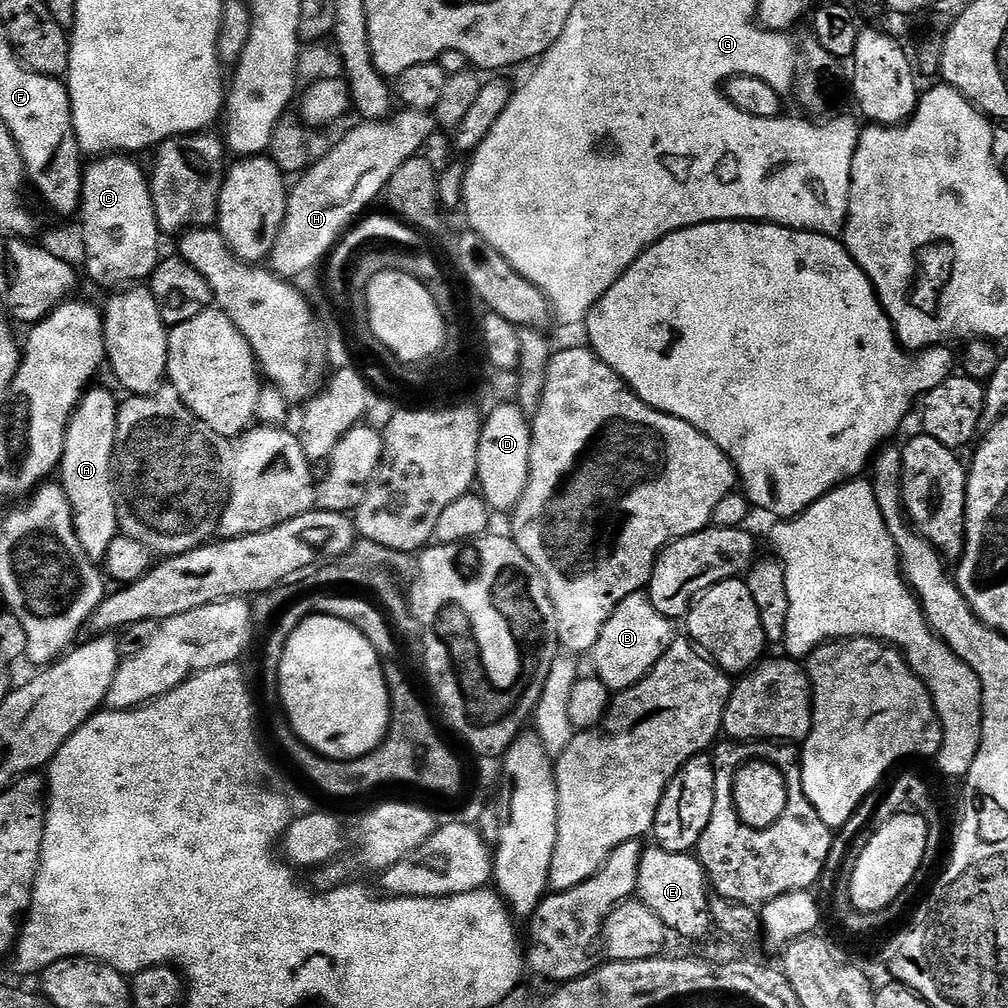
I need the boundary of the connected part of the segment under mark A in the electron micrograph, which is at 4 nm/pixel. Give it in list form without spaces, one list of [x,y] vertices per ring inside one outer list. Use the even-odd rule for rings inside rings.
[[[89,387],[80,399],[80,405],[72,411],[58,469],[58,483],[63,486],[72,507],[74,530],[78,534],[78,542],[82,542],[82,550],[86,550],[93,562],[100,562],[110,550],[110,542],[114,542],[120,532],[112,474],[120,404],[110,389],[96,387]]]

